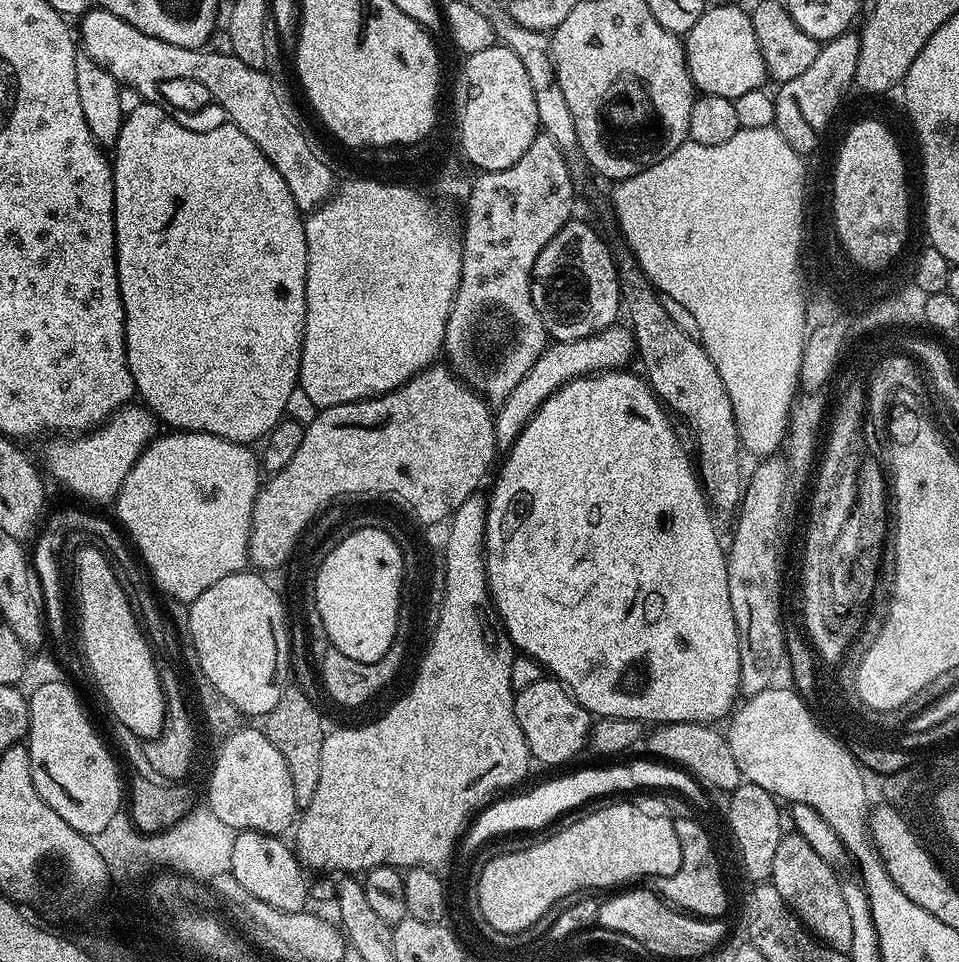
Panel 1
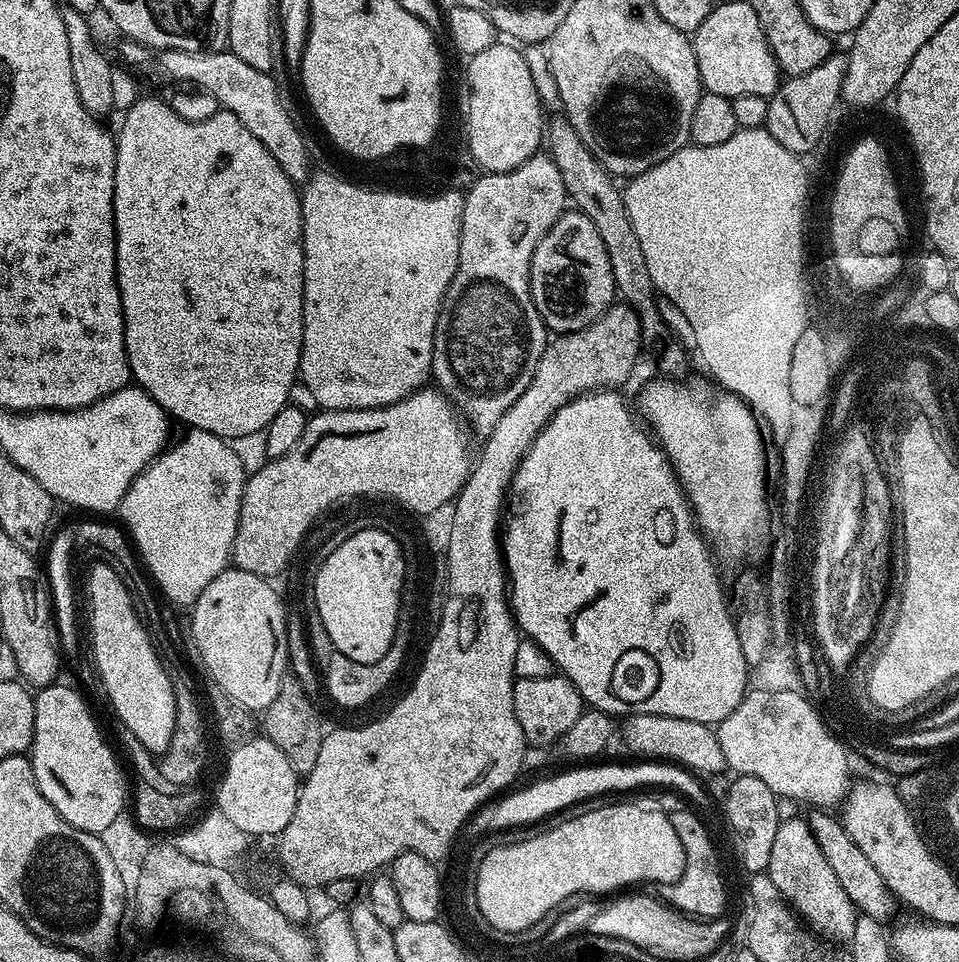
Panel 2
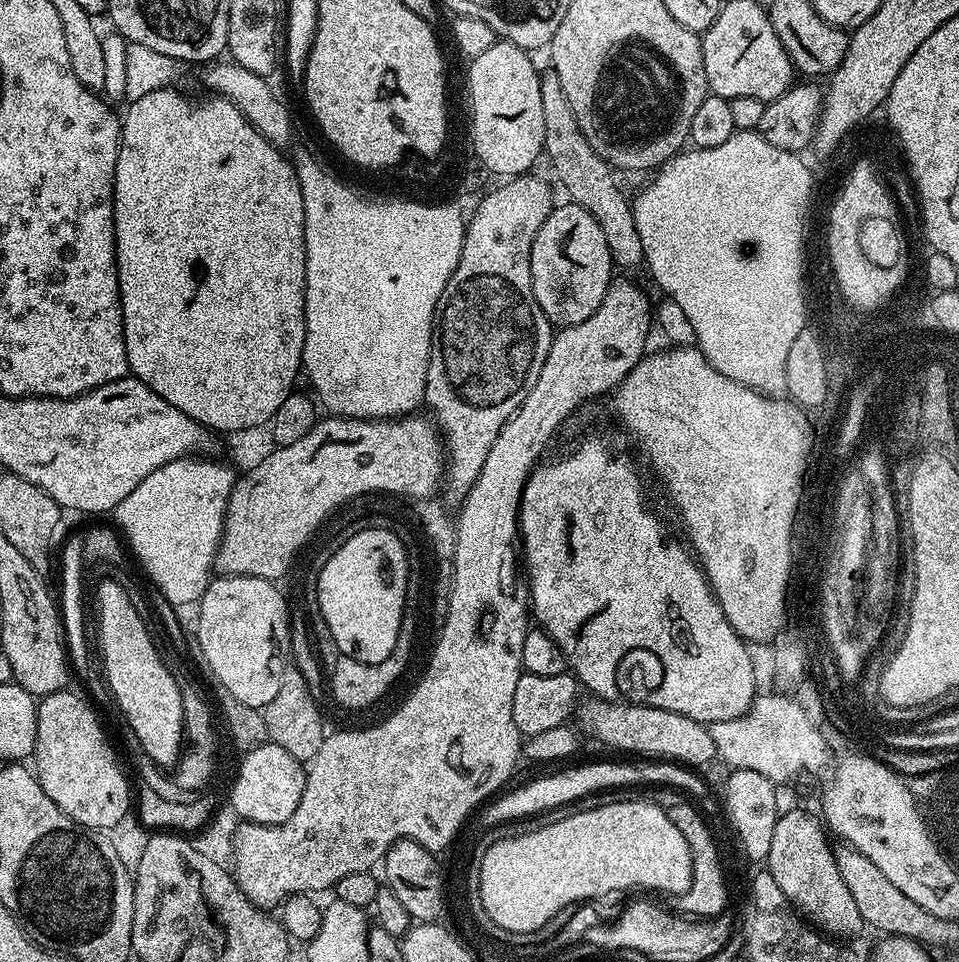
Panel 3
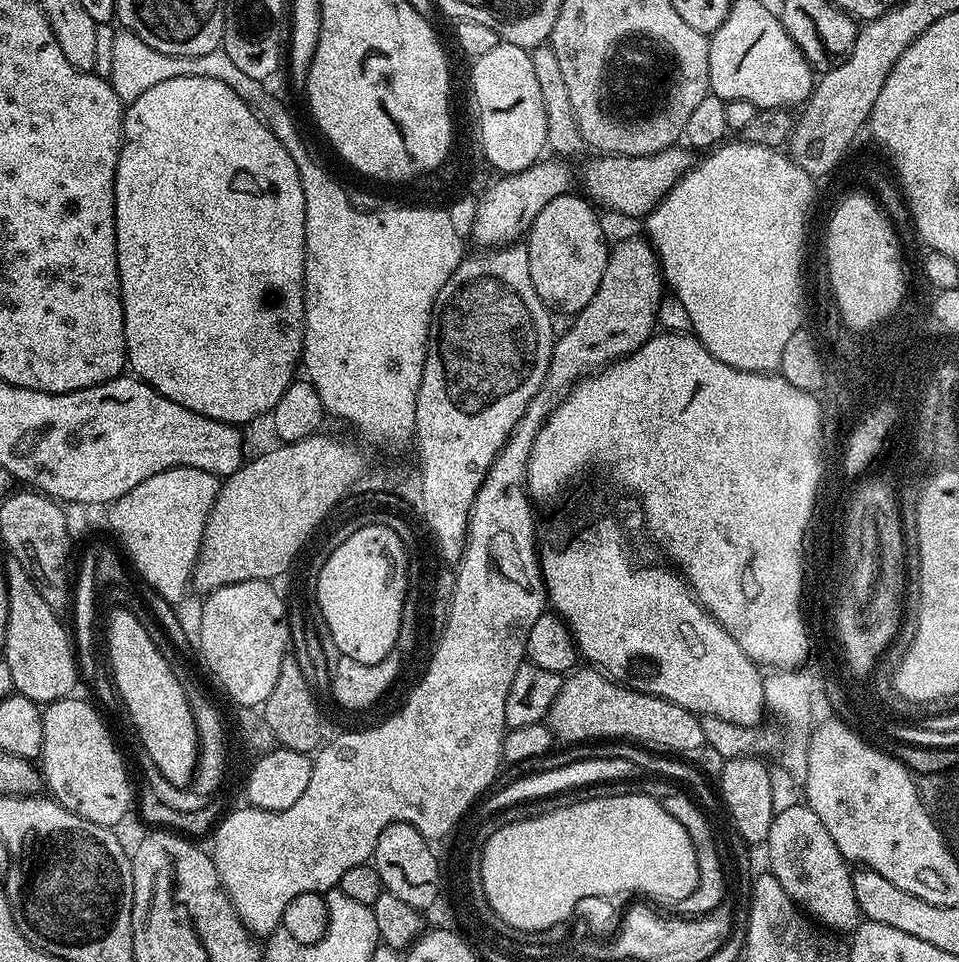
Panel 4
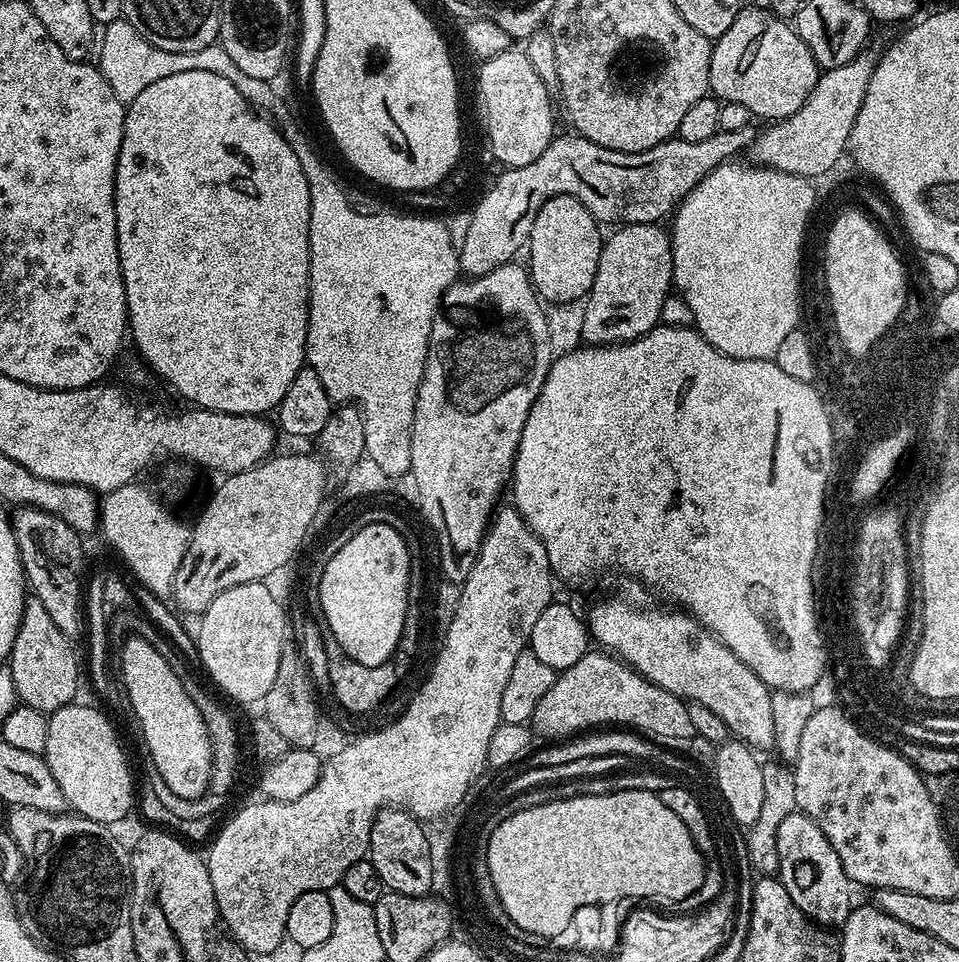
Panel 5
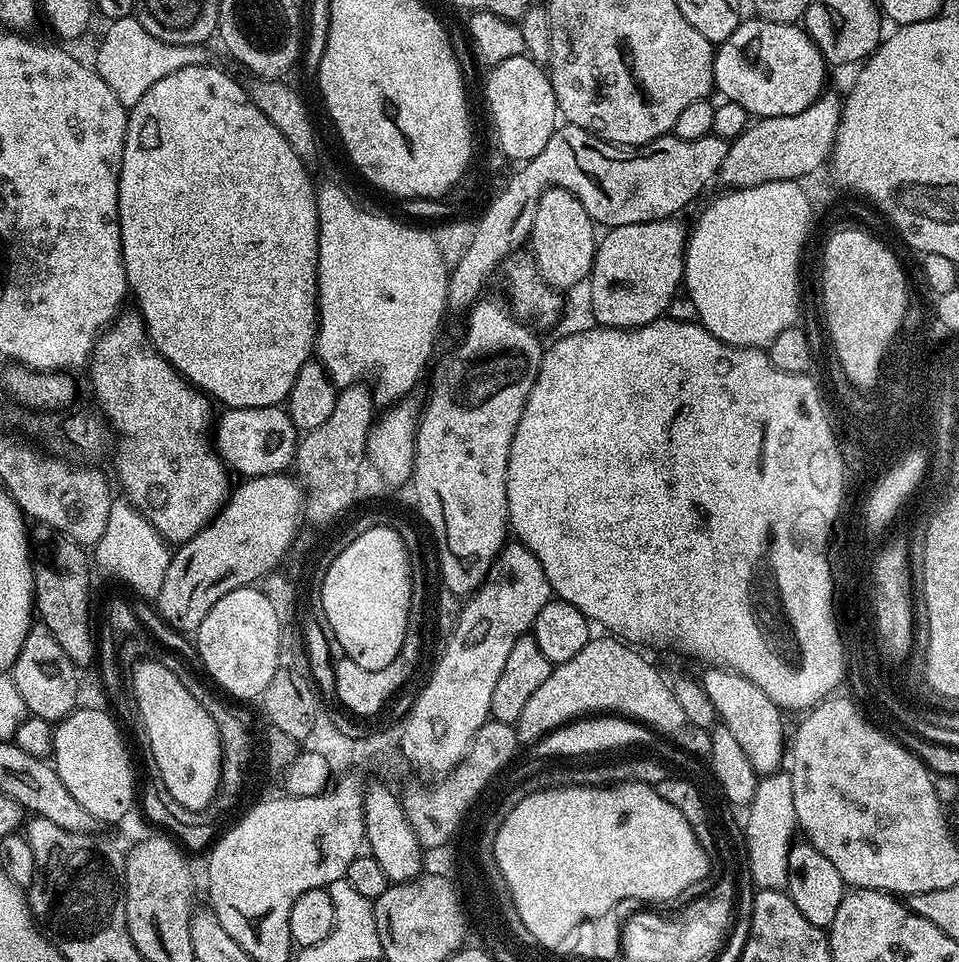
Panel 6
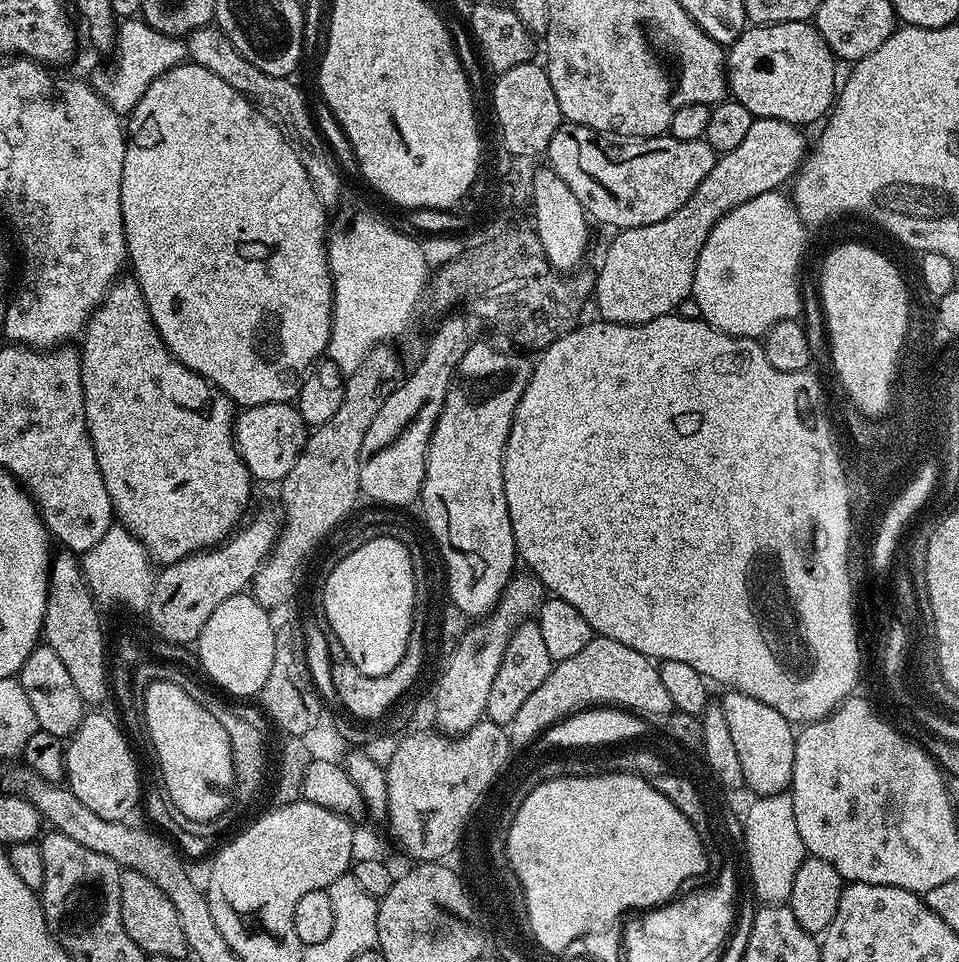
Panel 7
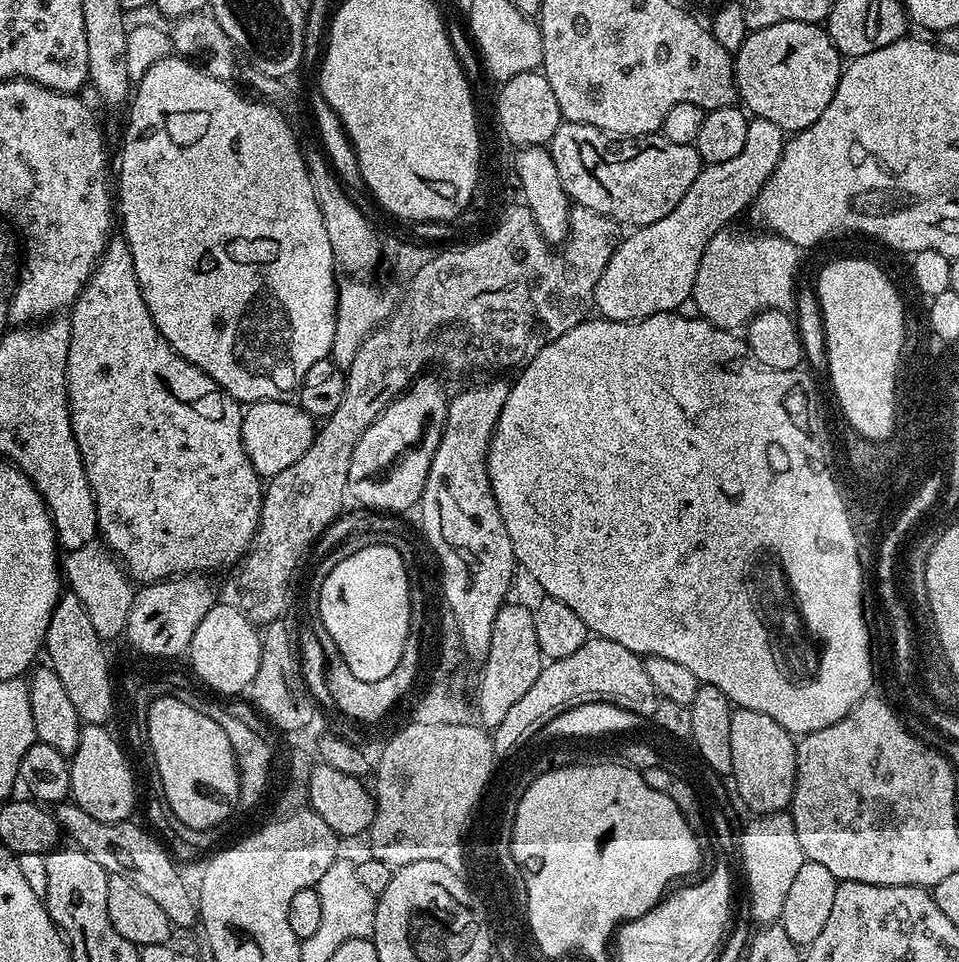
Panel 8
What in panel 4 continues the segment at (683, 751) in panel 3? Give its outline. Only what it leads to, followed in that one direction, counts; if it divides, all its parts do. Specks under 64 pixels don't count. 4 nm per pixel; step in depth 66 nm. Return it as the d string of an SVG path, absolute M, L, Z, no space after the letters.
M591 666L577 667L575 671L573 671L571 675L565 679L563 686L560 688L560 697L556 700L556 703L552 705L552 708L548 712L546 723L548 727L552 729L553 737L555 737L559 743L561 740L562 743L566 744L564 746L584 746L590 742L587 740L594 740L593 742L631 742L633 745L651 746L653 749L659 750L664 754L682 754L680 752L695 754L701 751L702 747L705 745L704 735L702 734L702 726L700 725L700 716L697 715L697 713L687 712L687 710L682 706L678 706L674 702L663 700L657 696L651 696L649 692L638 692L635 688L625 686L623 683L613 680L611 676Z

